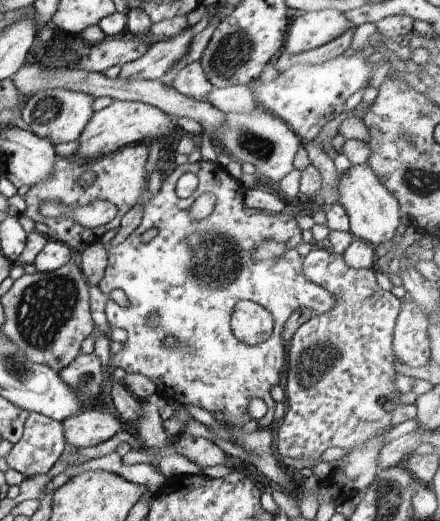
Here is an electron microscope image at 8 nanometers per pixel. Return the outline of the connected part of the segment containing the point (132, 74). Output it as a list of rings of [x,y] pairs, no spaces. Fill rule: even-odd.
[[[187,26],[179,35],[166,40],[155,40],[148,52],[122,66],[118,78],[124,80],[157,80],[184,58],[195,39],[192,26]]]

